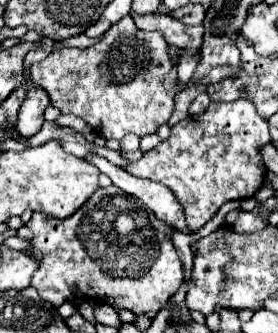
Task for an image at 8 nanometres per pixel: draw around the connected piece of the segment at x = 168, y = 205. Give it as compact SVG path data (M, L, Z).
M87 153L85 161L89 161L101 173L105 173L115 183L115 187L123 189L125 193L129 193L129 195L141 199L145 205L149 205L149 209L153 209L157 219L173 225L175 229L179 229L183 233L191 233L185 225L185 215L183 215L181 205L177 203L177 197L173 197L173 193L169 189L165 189L165 185L157 185L155 181L145 181L145 179L133 177L133 175L125 173L125 169L109 163L105 157L99 157L97 153Z

